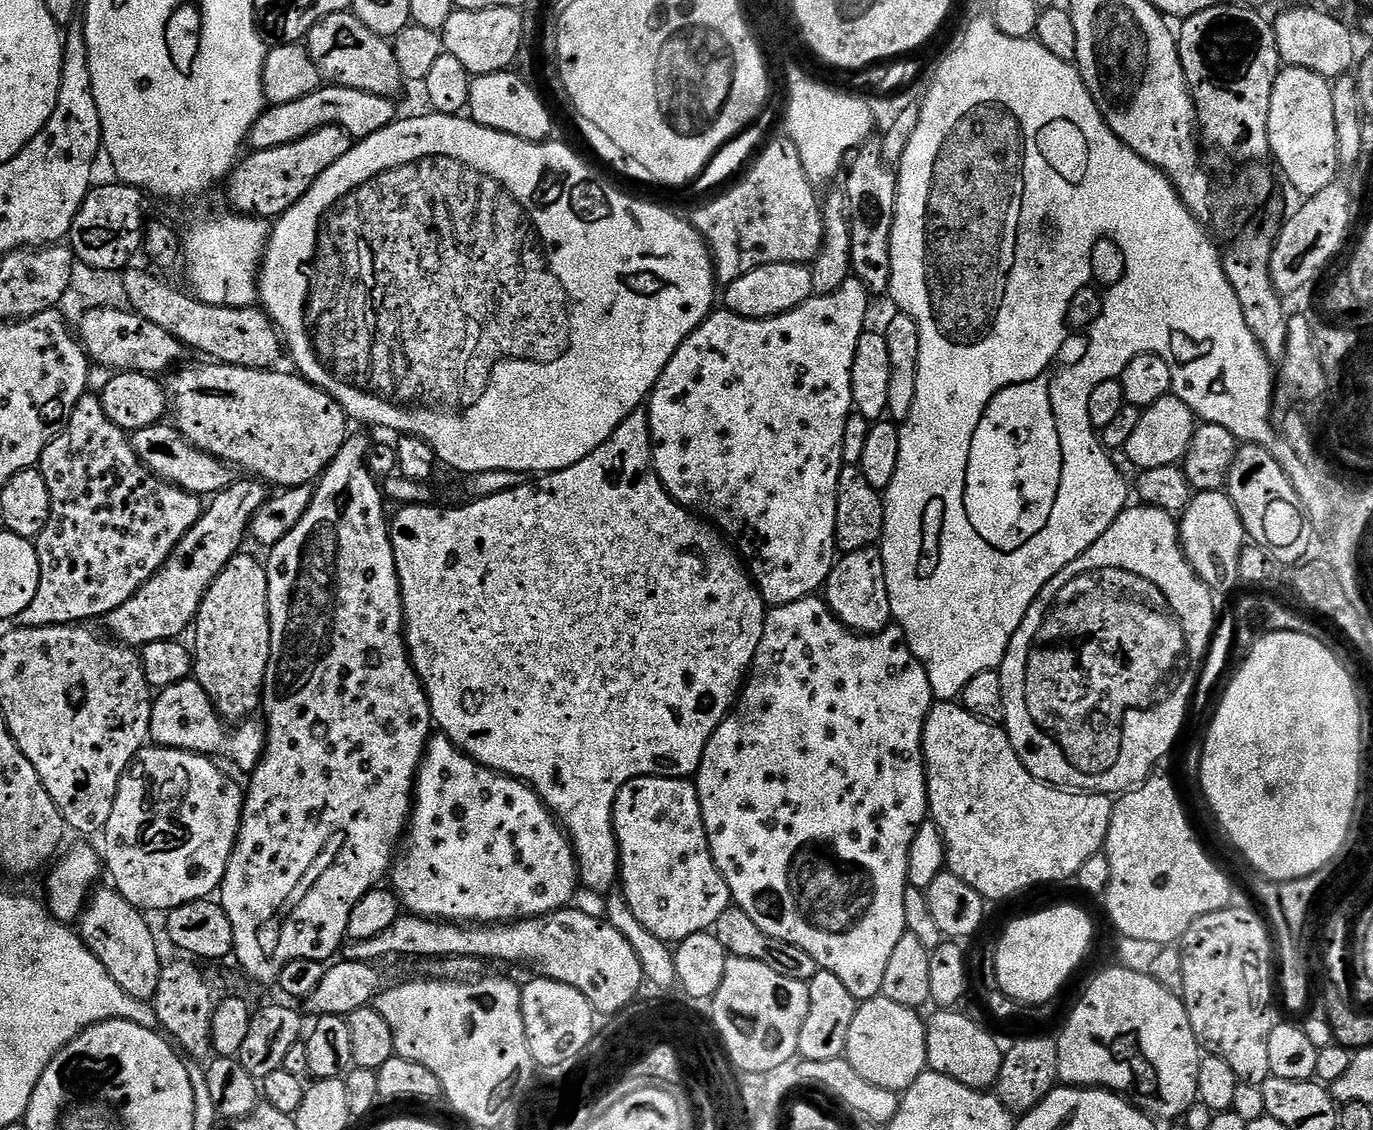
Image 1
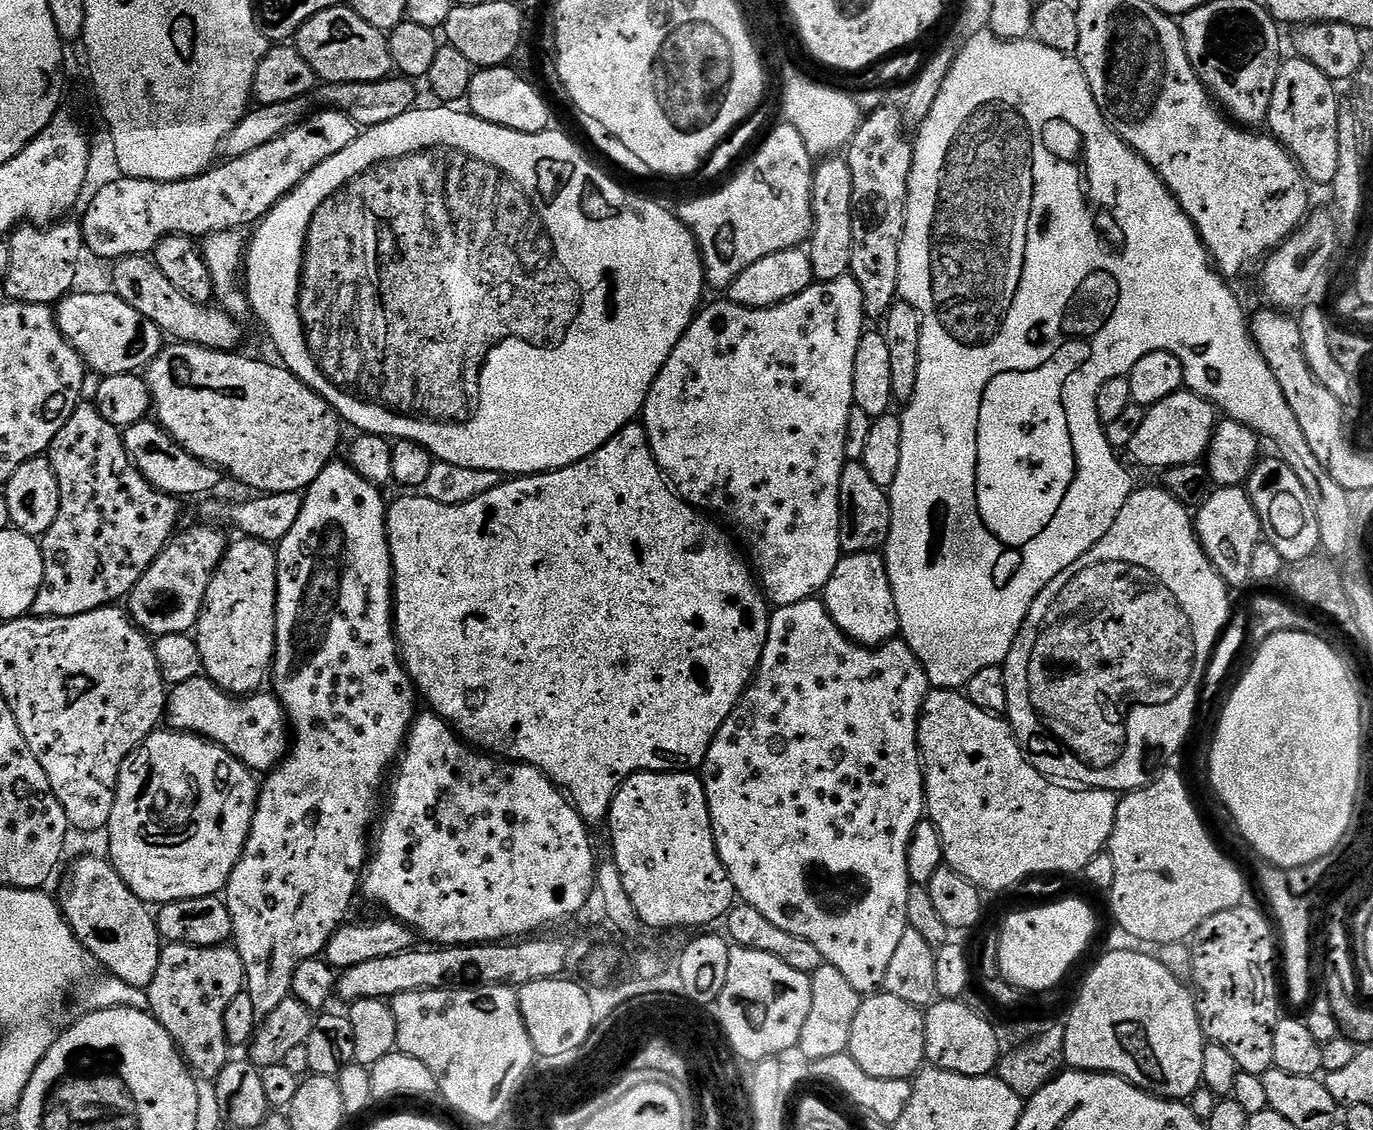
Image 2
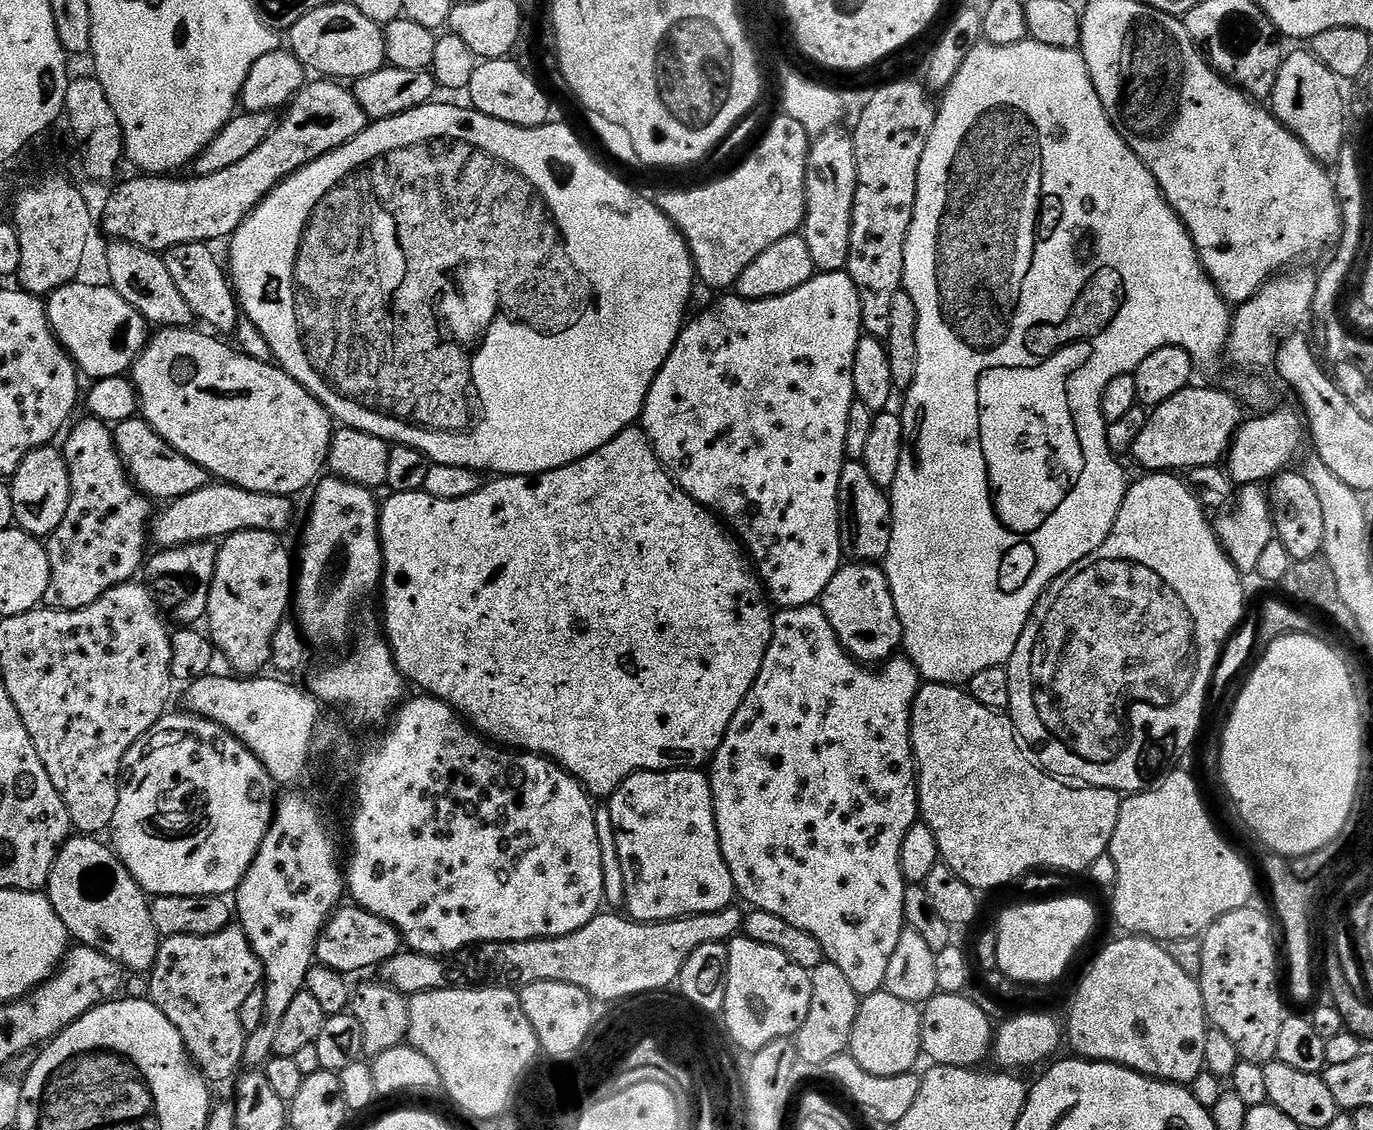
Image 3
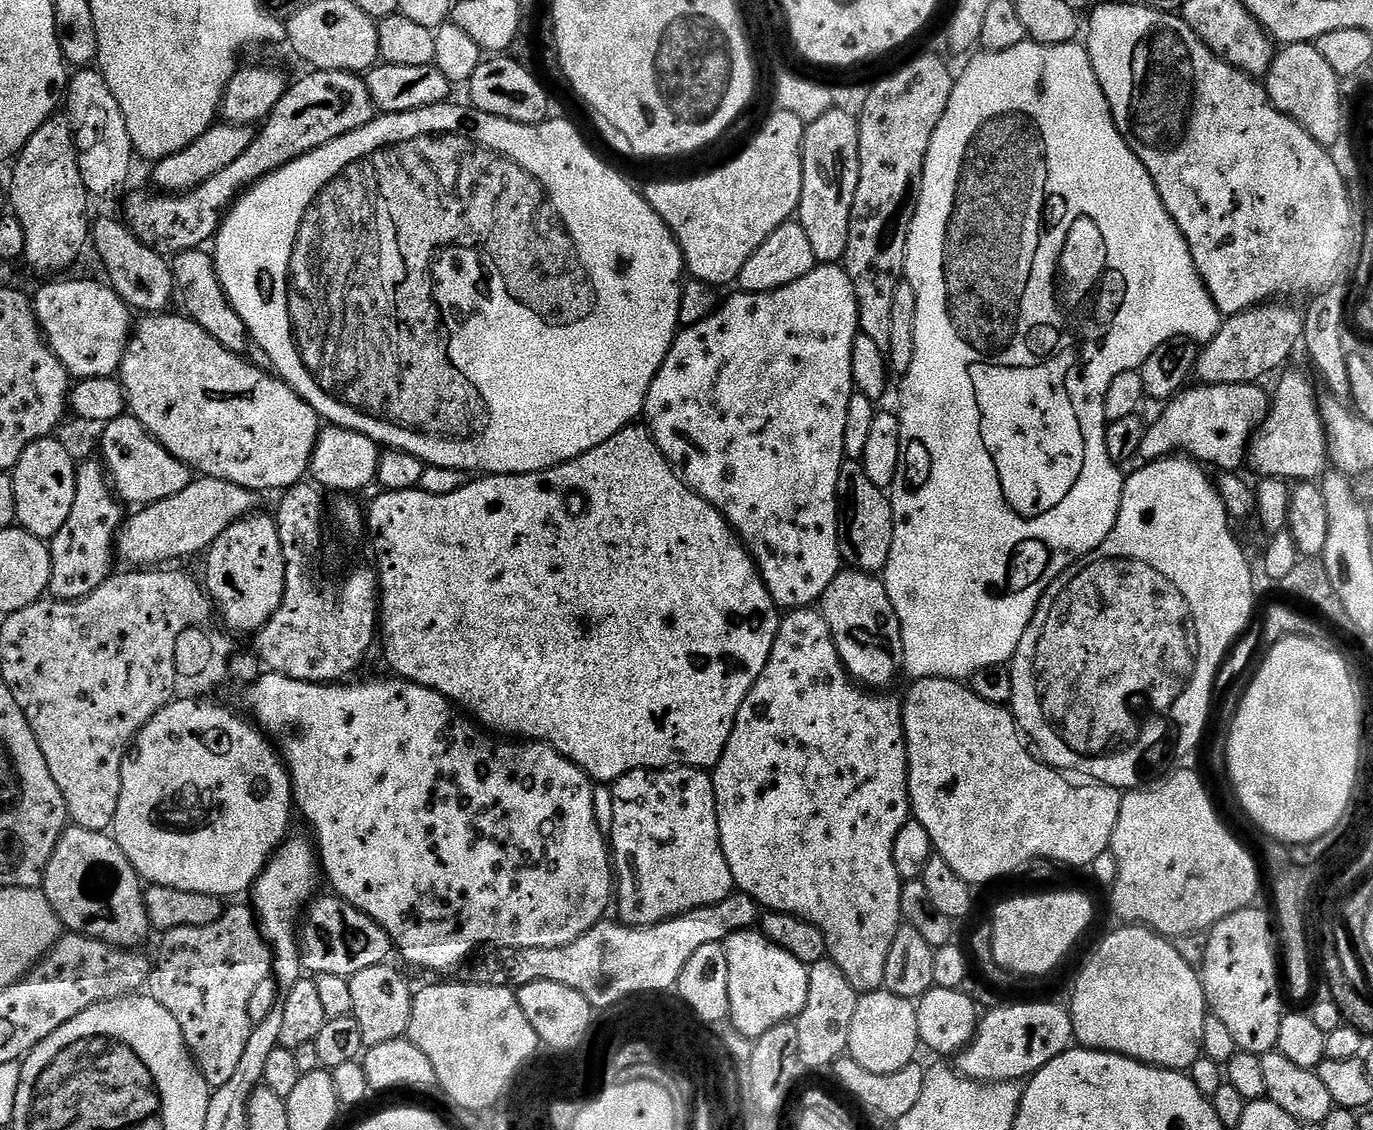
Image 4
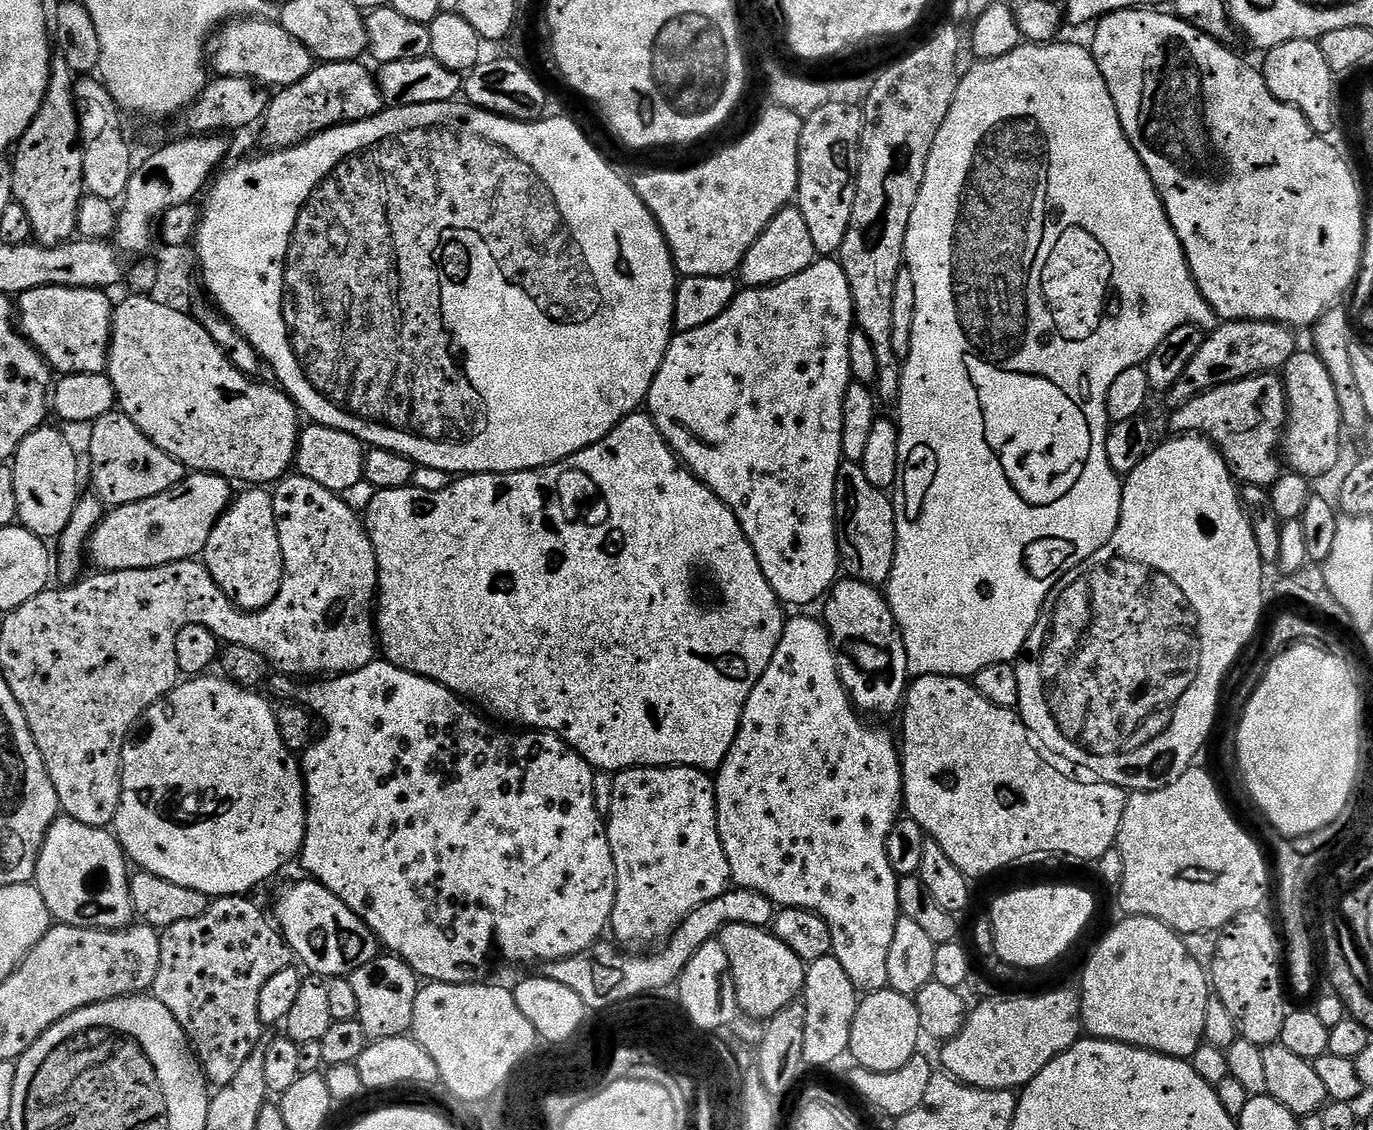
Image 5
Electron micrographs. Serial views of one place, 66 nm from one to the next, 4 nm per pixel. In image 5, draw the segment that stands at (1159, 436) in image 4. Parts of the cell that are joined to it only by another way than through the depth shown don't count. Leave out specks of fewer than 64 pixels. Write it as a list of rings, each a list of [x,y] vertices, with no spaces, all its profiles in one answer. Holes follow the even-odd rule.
[[[1279,375],[1251,376],[1238,382],[1230,382],[1186,402],[1175,409],[1172,415],[1173,433],[1203,436],[1224,456],[1233,477],[1244,484],[1257,484],[1263,488],[1276,483],[1282,475],[1281,448],[1284,430],[1288,423],[1288,395],[1284,393],[1284,382]]]

